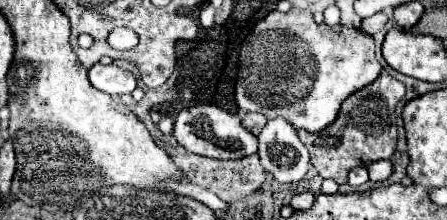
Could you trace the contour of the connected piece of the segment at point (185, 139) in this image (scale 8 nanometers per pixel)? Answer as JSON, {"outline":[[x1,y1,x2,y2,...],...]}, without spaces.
{"outline":[[196,105,182,109,176,117,172,135,184,149,212,159,242,159,258,151,258,139,242,125,242,119,218,105]]}

